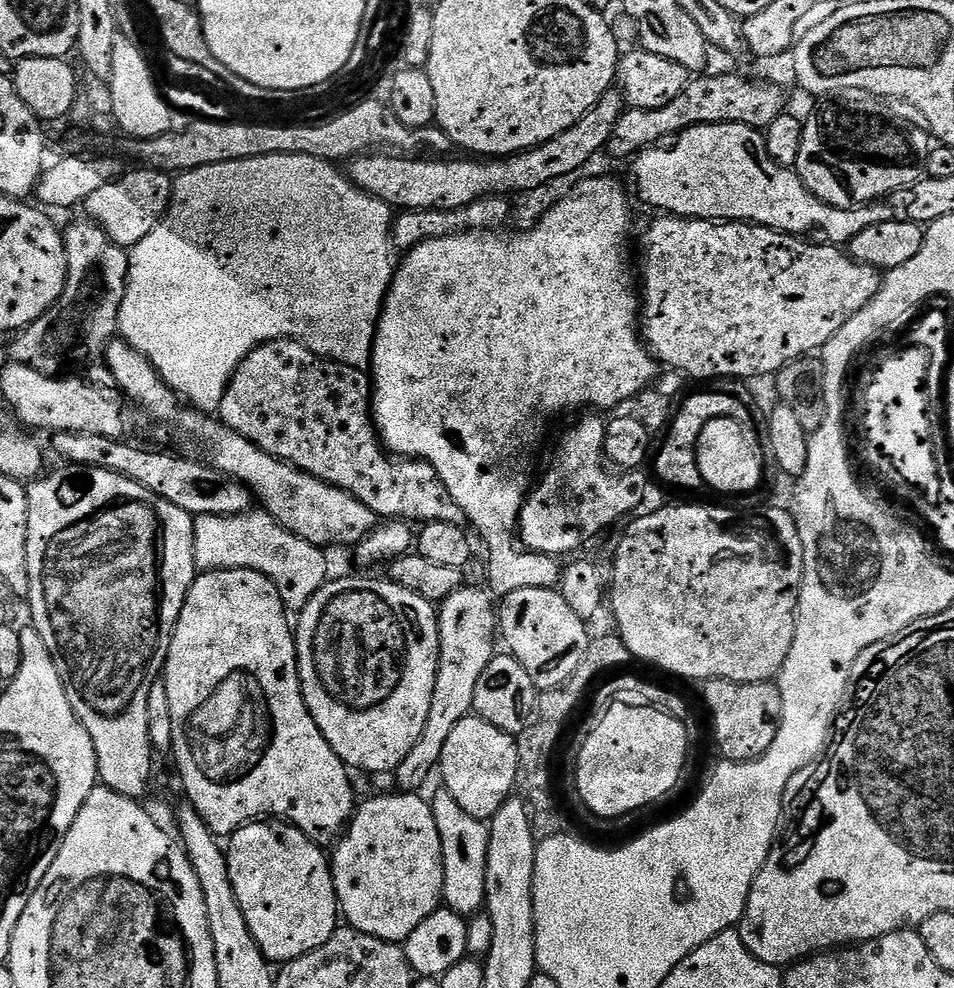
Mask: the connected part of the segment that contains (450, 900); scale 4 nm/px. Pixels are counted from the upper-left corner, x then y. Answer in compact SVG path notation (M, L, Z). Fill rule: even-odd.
M440 790L436 797L431 797L434 826L438 826L438 838L442 838L442 862L444 863L444 894L443 903L453 908L461 916L468 918L485 907L486 894L486 866L488 865L488 830L485 821L474 818L454 802L454 794L447 790Z

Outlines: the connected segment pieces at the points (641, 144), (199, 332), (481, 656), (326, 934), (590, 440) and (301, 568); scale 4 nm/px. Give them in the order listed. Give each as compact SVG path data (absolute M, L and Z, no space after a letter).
M708 75L689 79L686 90L682 90L674 102L666 102L666 106L654 110L625 110L618 120L618 126L614 126L614 134L606 149L607 155L627 161L645 148L659 145L669 138L679 136L687 128L703 124L745 124L757 130L766 130L770 122L774 122L774 118L786 110L784 92L776 84L767 84L764 80L747 80L744 76Z
M259 156L181 172L175 177L172 200L163 218L156 223L154 230L150 230L150 234L146 234L146 238L142 238L142 242L135 244L128 252L128 281L120 307L119 335L125 344L141 352L156 367L158 375L176 391L176 395L193 404L193 409L201 408L199 411L204 414L215 413L241 362L254 349L271 340L298 340L314 350L316 356L346 366L367 369L371 365L380 311L384 309L384 300L394 275L394 212L377 196L370 196L356 187L345 173L343 176L336 168L339 167L335 163L313 156Z
M471 586L460 588L439 605L438 619L440 667L436 669L430 714L426 718L422 738L414 742L414 750L410 750L406 758L402 758L395 771L395 787L404 794L419 793L420 787L439 769L446 738L450 738L454 726L458 726L458 722L462 722L462 718L466 718L473 711L472 703L478 678L482 678L482 670L490 666L492 657L498 652L498 608L490 591Z
M287 822L243 824L237 832L227 837L230 882L234 886L238 906L242 906L242 914L246 914L246 926L250 926L254 942L258 942L262 954L269 962L283 966L289 960L302 958L302 954L310 954L310 950L322 946L335 934L338 927L338 905L332 881L332 865L324 852L325 849L315 844L301 828Z
M588 414L592 416L584 416L564 437L560 440L560 445L556 448L556 453L552 456L552 465L548 468L548 473L544 477L535 481L534 487L529 491L528 498L525 500L522 510L520 511L520 526L518 529L518 540L521 545L529 552L540 552L544 556L550 556L553 558L564 558L567 552L576 552L583 544L588 544L595 538L599 532L604 532L611 526L615 520L620 520L623 516L631 517L633 513L637 511L636 507L644 500L644 495L648 492L648 476L644 473L644 470L617 470L610 463L607 453L604 452L606 446L606 420L605 417L600 417L600 414Z
M249 510L237 516L198 516L194 519L194 558L200 572L254 570L274 582L285 608L292 614L299 614L308 605L310 598L318 594L320 587L328 583L330 573L324 552L321 545L298 538L279 524L269 512L263 510Z

